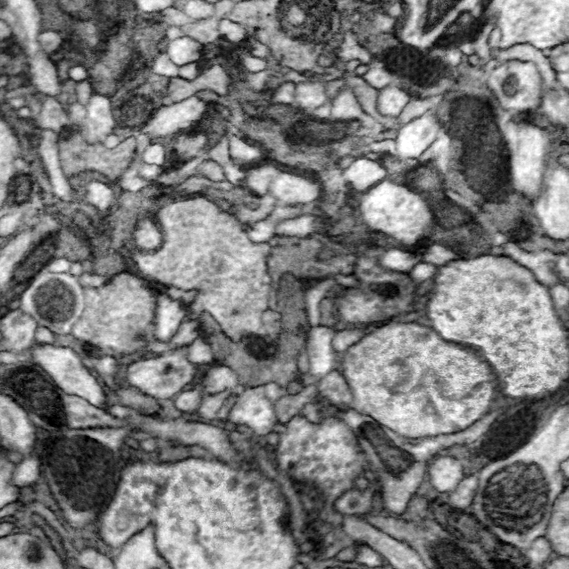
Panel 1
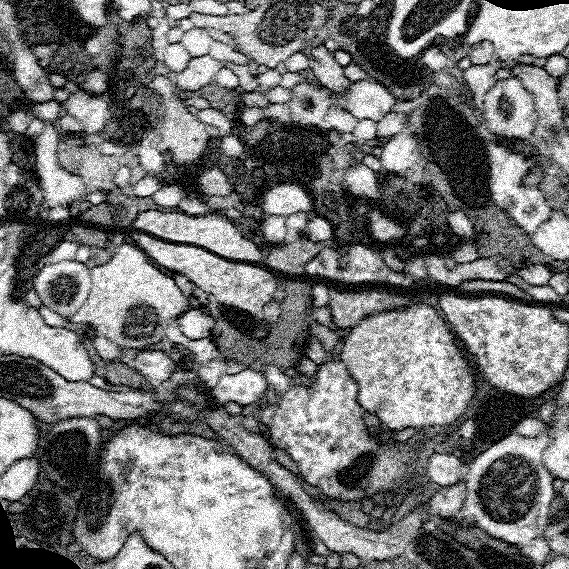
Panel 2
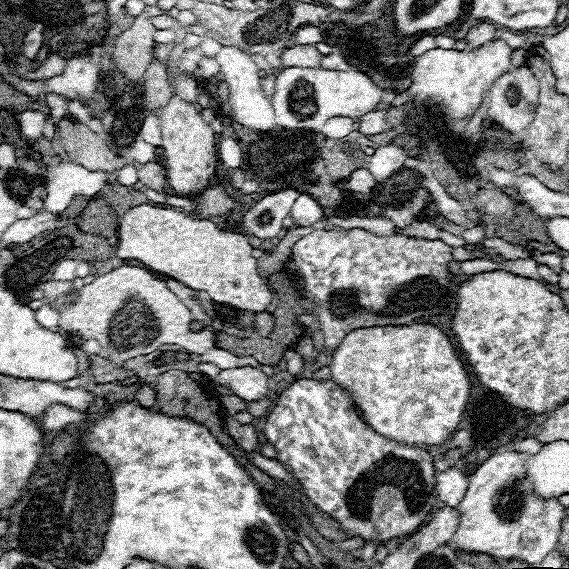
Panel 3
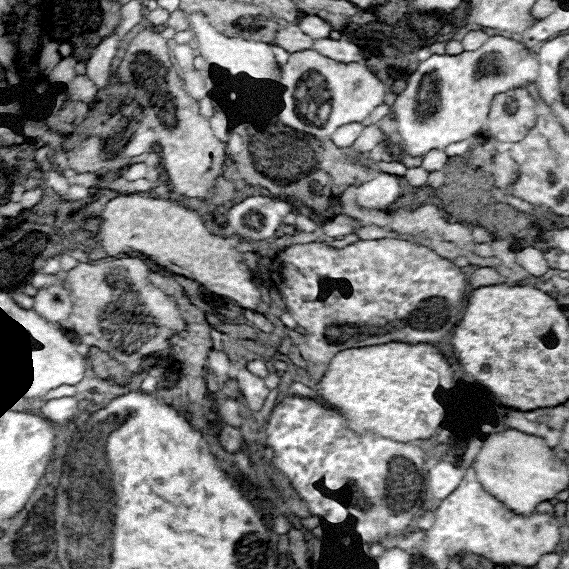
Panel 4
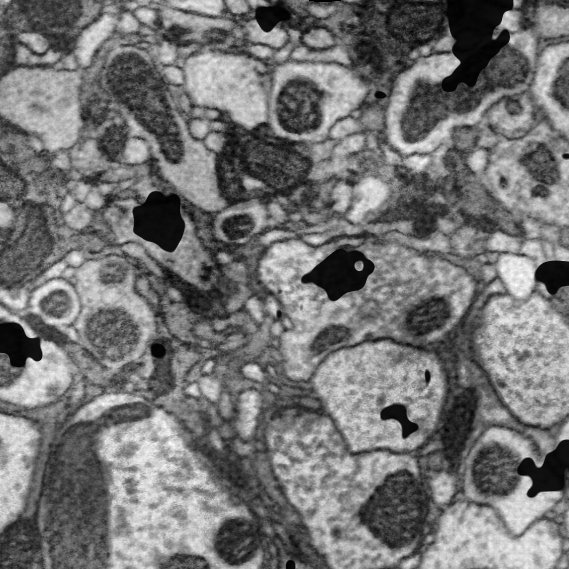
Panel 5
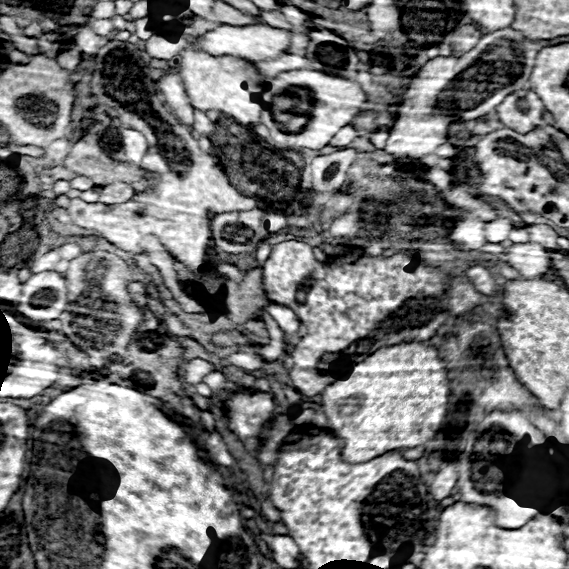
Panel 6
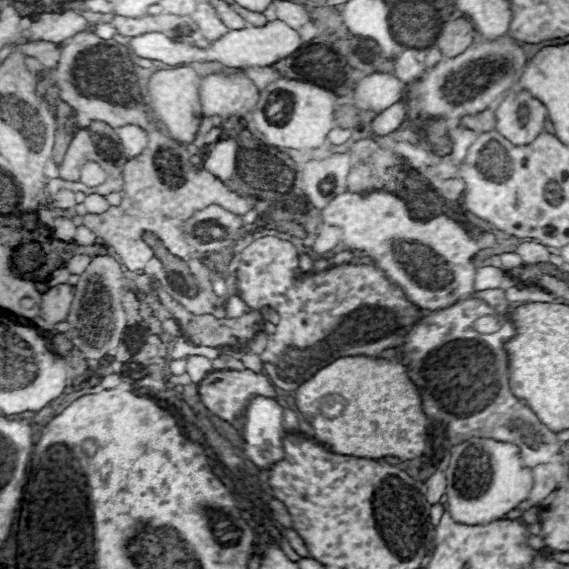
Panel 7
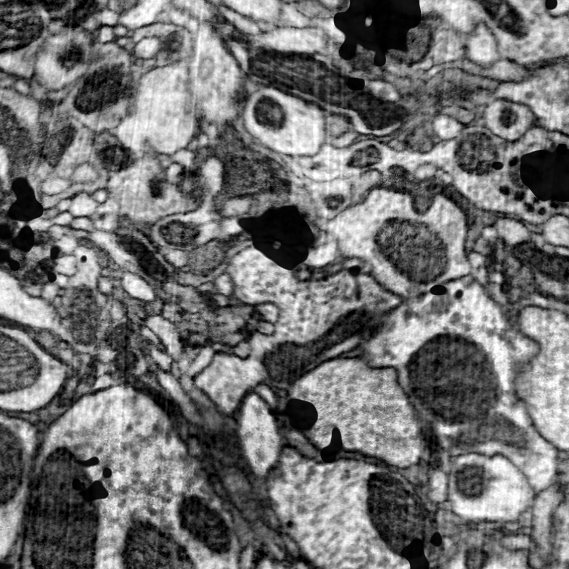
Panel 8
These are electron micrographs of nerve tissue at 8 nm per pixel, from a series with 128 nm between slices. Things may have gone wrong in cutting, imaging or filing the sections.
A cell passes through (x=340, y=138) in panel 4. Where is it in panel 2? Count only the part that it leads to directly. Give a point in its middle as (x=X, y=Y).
(x=337, y=120)

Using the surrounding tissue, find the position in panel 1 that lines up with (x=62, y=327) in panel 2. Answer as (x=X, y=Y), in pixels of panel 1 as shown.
(x=53, y=343)

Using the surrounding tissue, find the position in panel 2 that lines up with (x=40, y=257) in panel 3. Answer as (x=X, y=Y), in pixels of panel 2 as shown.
(x=37, y=239)

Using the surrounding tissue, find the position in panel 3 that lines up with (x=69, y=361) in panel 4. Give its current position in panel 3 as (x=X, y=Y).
(x=57, y=359)

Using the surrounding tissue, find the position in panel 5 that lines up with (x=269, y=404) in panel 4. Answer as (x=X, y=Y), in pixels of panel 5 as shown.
(x=266, y=406)

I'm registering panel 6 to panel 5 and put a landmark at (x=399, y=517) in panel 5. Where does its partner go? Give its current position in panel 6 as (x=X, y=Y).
(x=395, y=517)

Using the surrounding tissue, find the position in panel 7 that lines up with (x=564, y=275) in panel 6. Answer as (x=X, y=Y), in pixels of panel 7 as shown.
(x=559, y=294)

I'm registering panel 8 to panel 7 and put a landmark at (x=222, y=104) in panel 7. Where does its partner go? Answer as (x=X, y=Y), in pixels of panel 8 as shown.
(x=214, y=104)

